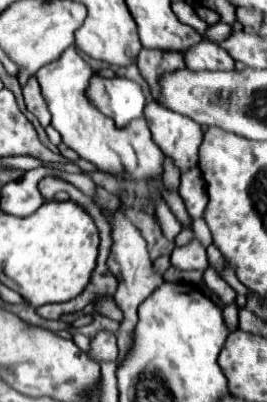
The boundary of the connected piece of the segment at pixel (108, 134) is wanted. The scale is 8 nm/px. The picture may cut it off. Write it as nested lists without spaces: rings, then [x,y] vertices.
[[[75,46],[67,48],[59,56],[59,60],[37,70],[35,78],[53,114],[51,126],[61,134],[63,144],[75,150],[79,158],[91,162],[99,172],[105,172],[117,178],[125,178],[125,180],[151,182],[159,178],[163,174],[165,154],[151,140],[151,132],[147,128],[145,118],[133,120],[133,124],[127,124],[125,128],[117,128],[111,118],[101,116],[101,112],[93,108],[85,96],[85,88],[89,86],[91,76],[93,76],[93,70],[77,54]]]

